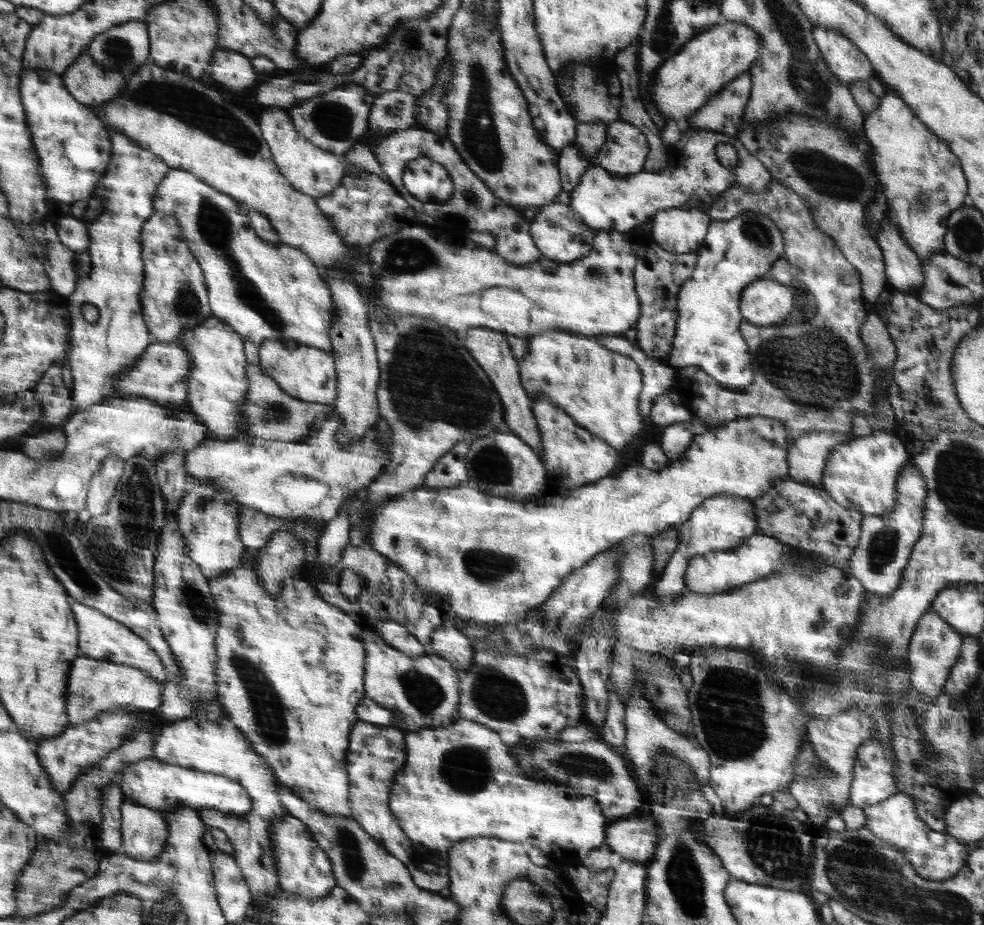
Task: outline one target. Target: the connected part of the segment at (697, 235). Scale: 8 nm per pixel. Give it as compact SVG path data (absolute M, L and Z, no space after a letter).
M672 207L659 211L652 217L652 237L668 252L696 252L702 246L712 221L707 213L700 210Z

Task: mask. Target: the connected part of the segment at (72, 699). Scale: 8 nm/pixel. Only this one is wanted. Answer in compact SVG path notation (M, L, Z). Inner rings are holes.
M86 656L76 658L71 665L68 682L68 720L82 724L95 719L99 713L112 713L115 710L140 709L153 712L161 705L161 688L144 671L126 663L101 661Z

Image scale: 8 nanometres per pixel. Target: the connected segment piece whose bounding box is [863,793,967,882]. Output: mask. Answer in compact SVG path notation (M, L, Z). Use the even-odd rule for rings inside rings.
M896 793L886 801L866 806L863 808L866 816L865 828L878 838L893 844L925 879L946 881L967 864L966 845L953 836L927 827L915 806L915 799L906 793Z

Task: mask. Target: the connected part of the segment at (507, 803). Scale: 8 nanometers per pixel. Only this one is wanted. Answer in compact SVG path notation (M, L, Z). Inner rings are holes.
M459 719L454 724L448 725L447 727L408 732L406 734L406 745L406 765L403 766L402 772L398 774L398 778L393 782L390 807L393 811L394 818L398 822L398 826L403 828L404 832L407 832L416 850L424 848L424 850L428 850L428 852L433 854L433 857L437 854L437 856L440 856L440 866L447 866L446 860L448 860L448 851L451 850L454 844L476 837L494 837L510 842L521 843L528 847L539 848L545 854L556 855L557 858L563 853L570 852L581 861L588 856L591 850L599 849L602 845L606 844L607 815L603 813L603 809L597 799L592 795L580 794L568 785L554 785L544 780L530 780L530 778L524 776L526 772L520 772L522 766L519 766L518 759L515 758L515 755L511 754L510 746L506 745L506 743L500 739L500 736L495 730L492 730L491 727L484 726L483 723Z

